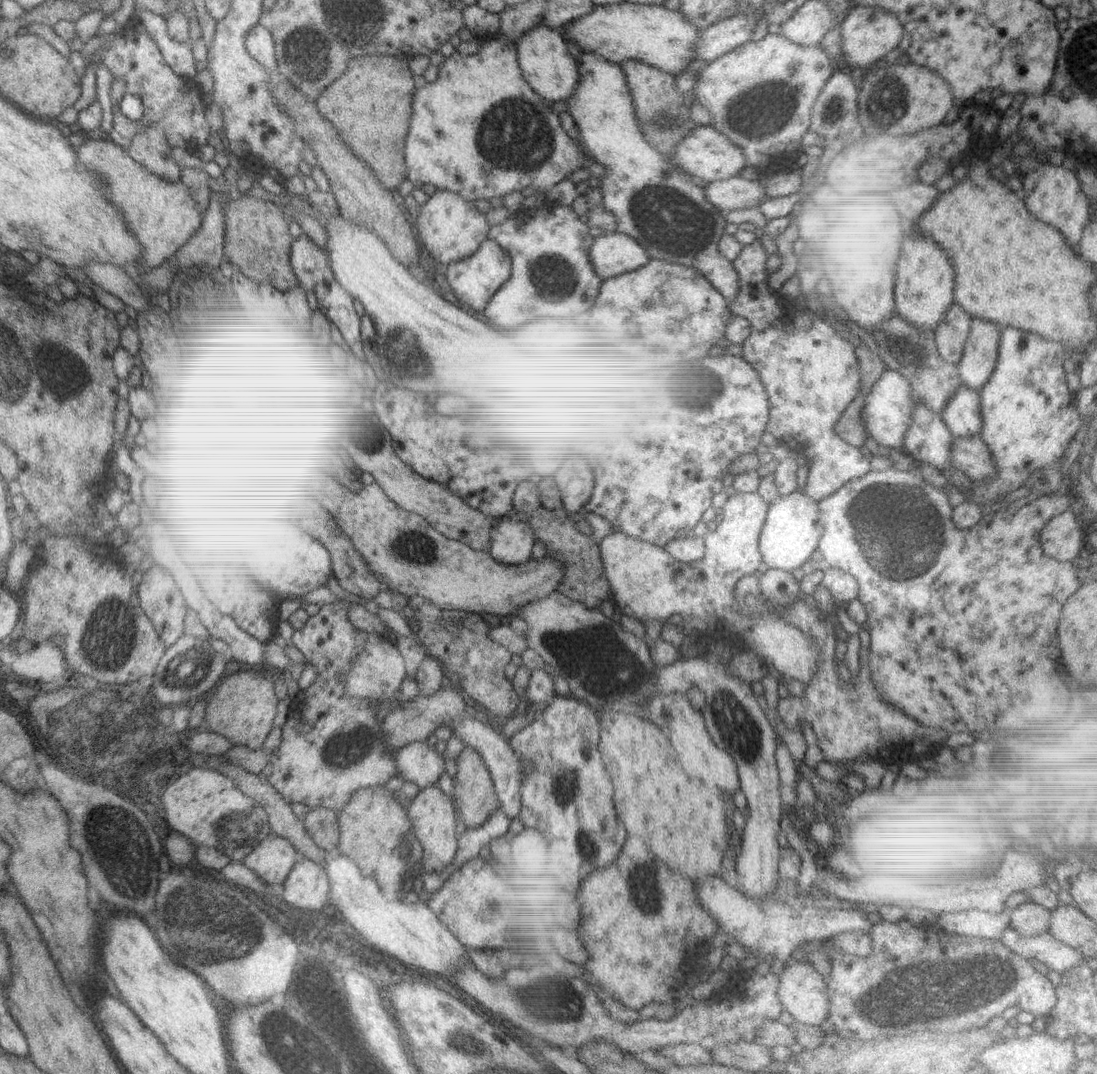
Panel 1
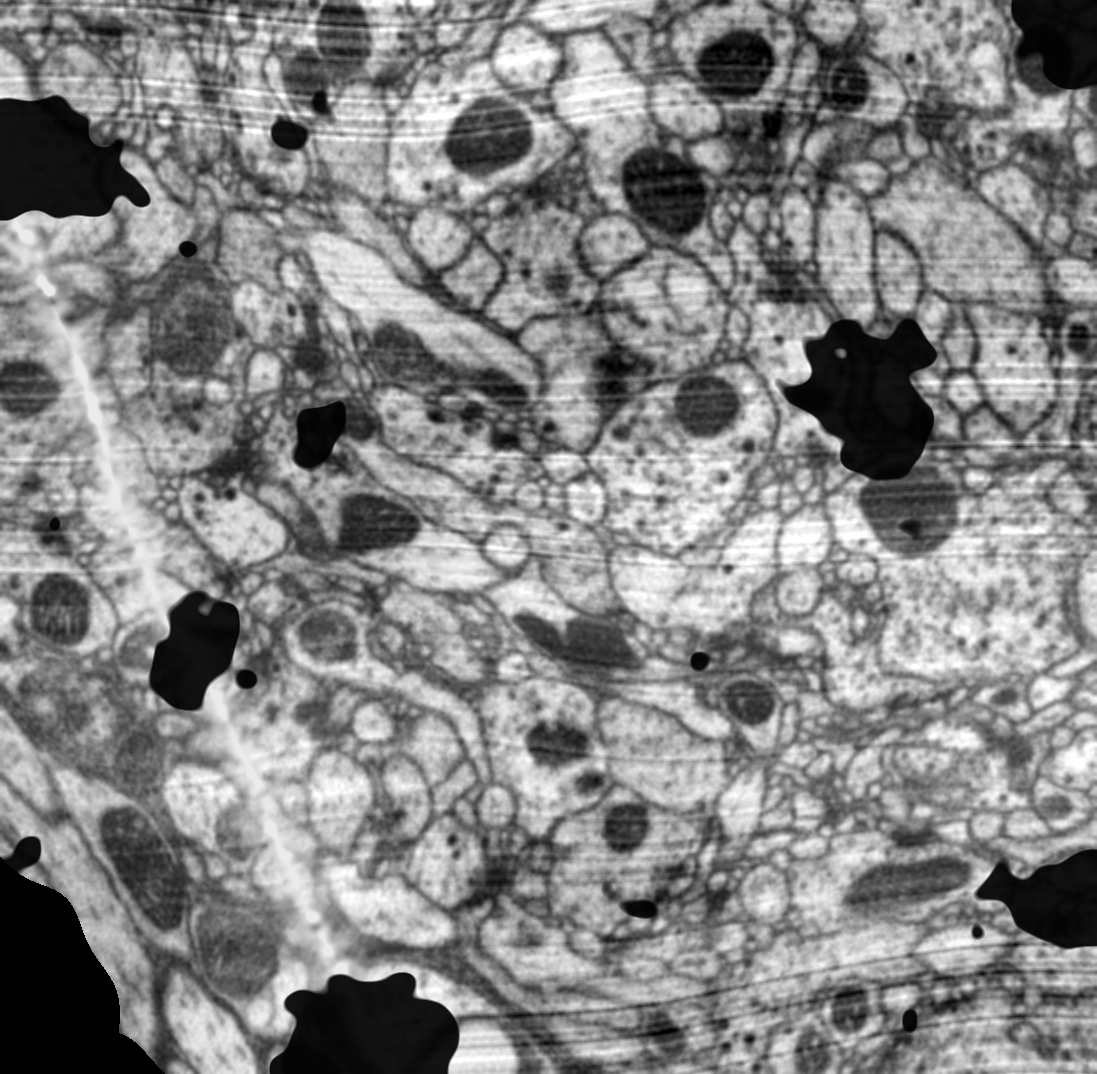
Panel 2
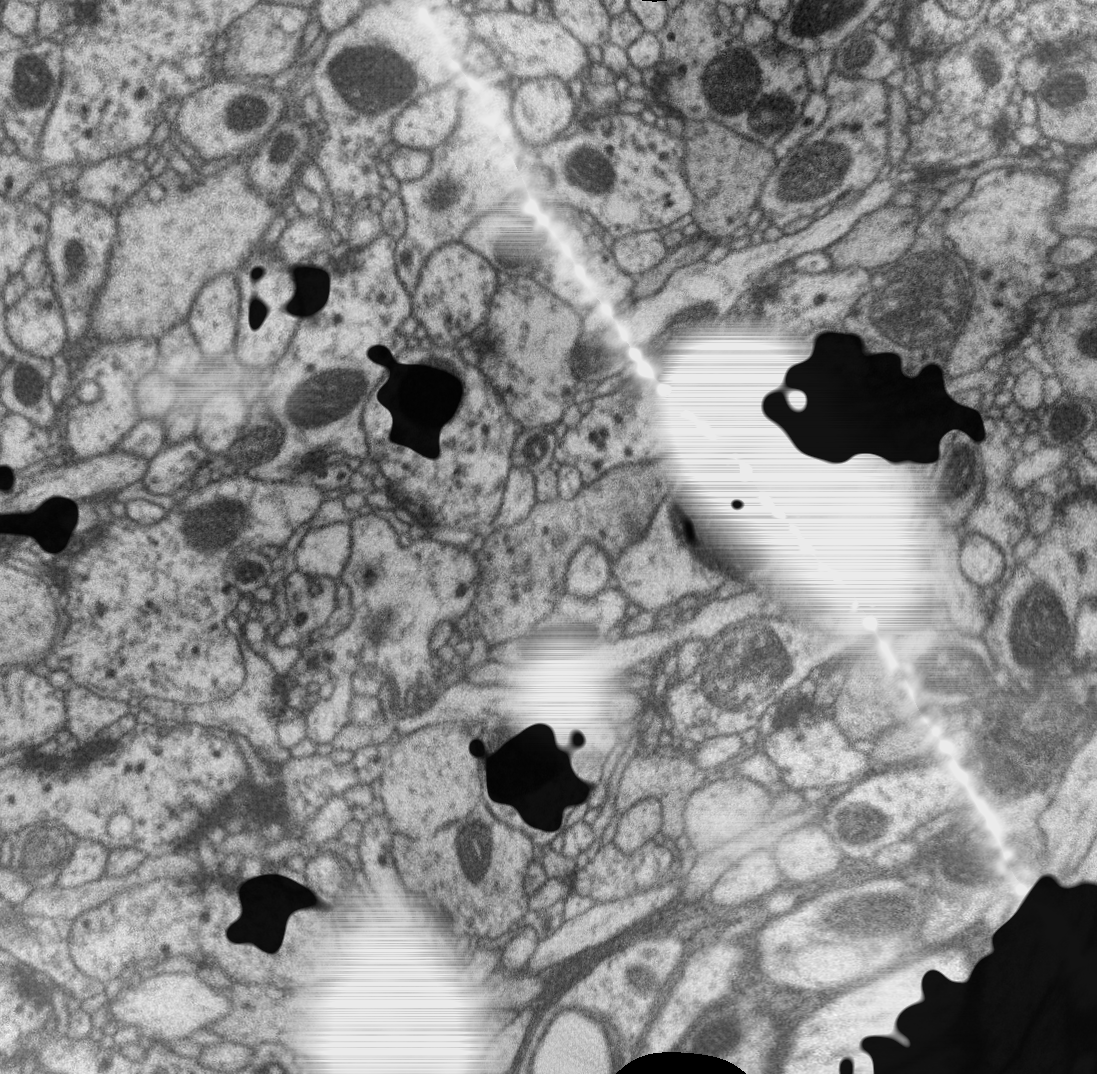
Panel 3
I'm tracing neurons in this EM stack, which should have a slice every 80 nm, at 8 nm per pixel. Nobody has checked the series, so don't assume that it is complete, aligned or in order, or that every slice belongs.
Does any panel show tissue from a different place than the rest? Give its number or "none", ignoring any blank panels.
none

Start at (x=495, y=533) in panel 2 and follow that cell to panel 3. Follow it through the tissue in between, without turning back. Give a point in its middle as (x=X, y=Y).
(x=588, y=571)

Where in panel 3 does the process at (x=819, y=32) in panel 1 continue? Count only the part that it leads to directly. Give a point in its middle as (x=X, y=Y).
(x=337, y=7)

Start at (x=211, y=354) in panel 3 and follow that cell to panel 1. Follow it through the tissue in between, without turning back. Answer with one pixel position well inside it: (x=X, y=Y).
(x=925, y=282)

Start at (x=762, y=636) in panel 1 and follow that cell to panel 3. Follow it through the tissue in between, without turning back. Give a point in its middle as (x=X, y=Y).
(x=411, y=590)

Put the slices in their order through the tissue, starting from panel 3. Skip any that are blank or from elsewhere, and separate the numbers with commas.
3, 2, 1

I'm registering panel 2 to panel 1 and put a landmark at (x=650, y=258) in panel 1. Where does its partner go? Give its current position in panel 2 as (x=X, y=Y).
(x=648, y=244)

